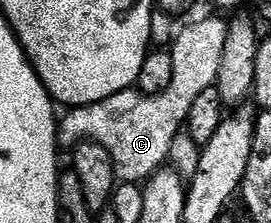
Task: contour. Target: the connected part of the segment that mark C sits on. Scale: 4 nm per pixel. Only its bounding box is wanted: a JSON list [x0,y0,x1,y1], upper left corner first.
[60,17,226,183]

